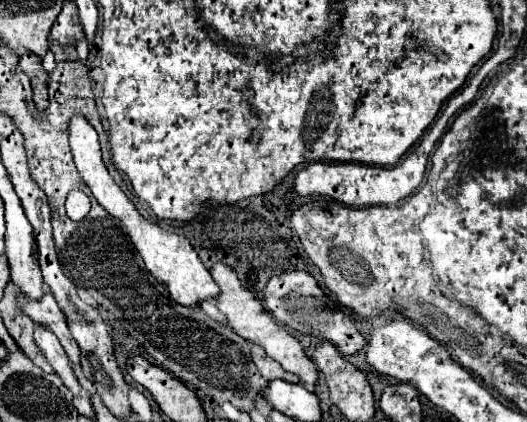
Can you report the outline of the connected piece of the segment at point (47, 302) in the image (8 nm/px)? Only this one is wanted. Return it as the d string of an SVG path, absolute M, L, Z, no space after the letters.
M18 294L18 302L20 308L38 324L46 324L50 328L50 332L54 332L54 336L60 340L60 344L64 346L68 358L72 364L80 364L80 348L76 344L76 340L70 334L70 328L66 324L66 316L62 314L62 310L58 308L56 300L52 294L44 294L42 300L28 300L24 294Z

